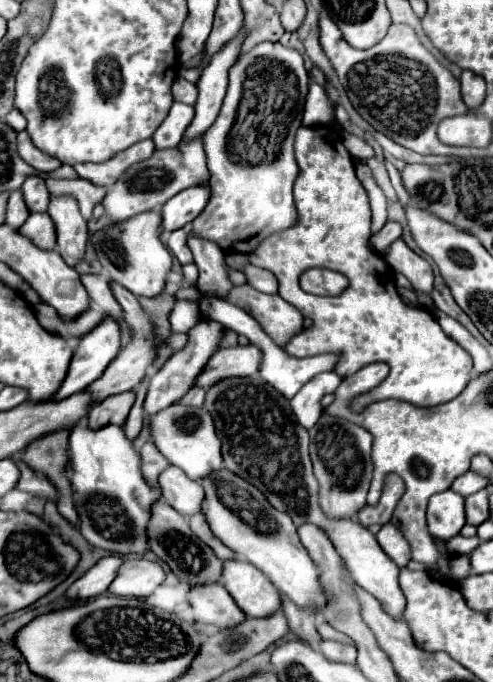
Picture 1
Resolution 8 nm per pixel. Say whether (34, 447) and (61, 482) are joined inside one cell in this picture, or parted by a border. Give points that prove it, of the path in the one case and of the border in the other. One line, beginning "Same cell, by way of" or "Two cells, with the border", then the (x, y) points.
Same cell, by way of (43, 465)

